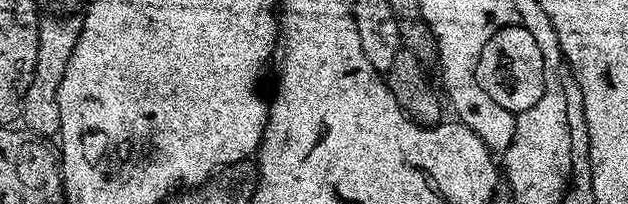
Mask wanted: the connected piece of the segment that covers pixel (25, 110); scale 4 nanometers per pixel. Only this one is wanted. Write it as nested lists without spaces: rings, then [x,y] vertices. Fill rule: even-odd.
[[[42,18],[40,20],[39,57],[35,57],[35,73],[33,74],[31,85],[24,97],[21,98],[20,122],[38,137],[56,136],[60,132],[59,81],[63,81],[63,73],[67,69],[67,61],[71,61],[71,53],[75,53],[75,41],[79,41],[79,33],[81,32],[80,18],[53,18],[57,19]]]

